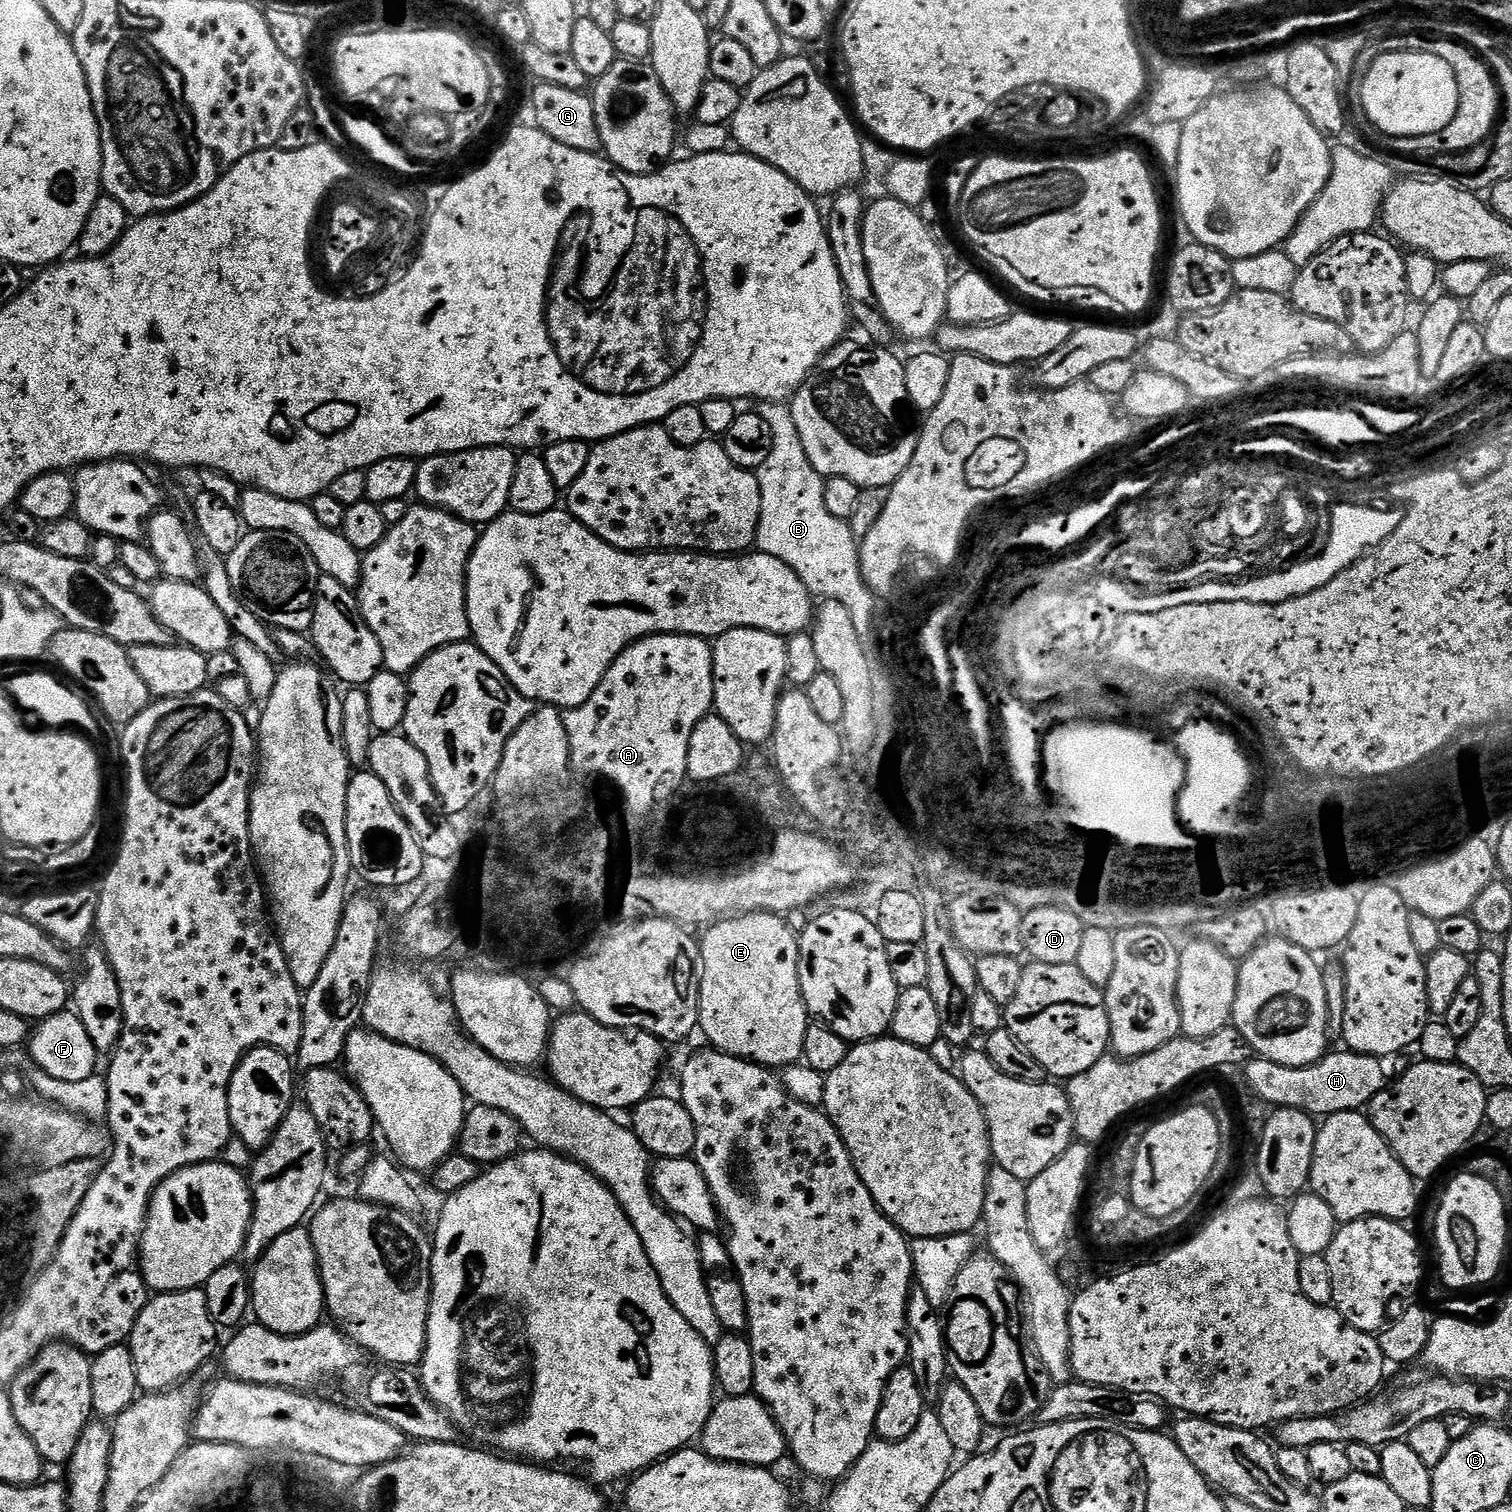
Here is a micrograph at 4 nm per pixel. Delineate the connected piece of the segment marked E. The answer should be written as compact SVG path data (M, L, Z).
M749 910L743 914L733 915L733 920L717 919L715 921L717 924L714 925L715 923L713 923L707 929L709 932L705 934L704 940L699 941L702 975L700 978L700 1022L698 1028L701 1033L704 1031L705 1038L712 1043L709 1045L717 1052L725 1052L727 1056L740 1056L744 1060L750 1060L752 1063L769 1070L783 1070L789 1064L799 1064L803 1061L806 1030L810 1023L810 1013L807 1006L804 1005L804 995L800 989L800 942L797 933L790 930L787 919L783 915L775 916L772 913L775 911L772 910L756 911Z

